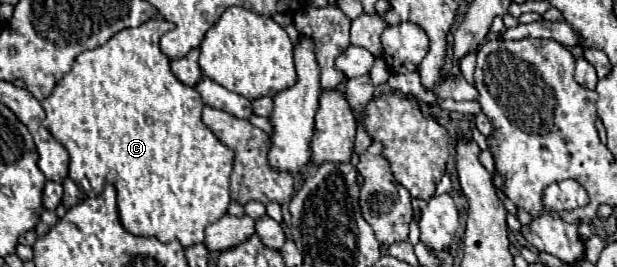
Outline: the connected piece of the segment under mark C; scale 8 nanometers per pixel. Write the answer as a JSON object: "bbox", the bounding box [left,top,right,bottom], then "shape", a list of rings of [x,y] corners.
{"bbox":[42,18,234,246],"shape":[[[156,18],[156,20],[148,20],[138,28],[124,28],[118,34],[114,34],[106,44],[94,48],[94,50],[84,50],[76,56],[72,70],[68,74],[64,74],[64,78],[56,84],[56,88],[50,92],[50,96],[46,96],[42,100],[42,108],[46,110],[46,118],[44,118],[44,126],[50,130],[50,134],[68,150],[70,154],[70,178],[82,188],[82,192],[88,198],[94,198],[102,192],[102,186],[106,182],[116,186],[118,192],[118,210],[120,210],[120,220],[126,226],[128,232],[136,234],[136,236],[156,236],[160,242],[172,242],[172,240],[180,240],[182,246],[192,246],[196,242],[204,240],[204,228],[216,220],[220,220],[230,204],[230,174],[232,174],[232,162],[234,162],[234,152],[224,146],[210,128],[206,128],[202,124],[202,96],[198,94],[196,88],[192,86],[184,86],[170,70],[170,60],[162,54],[162,50],[158,48],[158,40],[164,32],[172,30],[172,22]]]}

